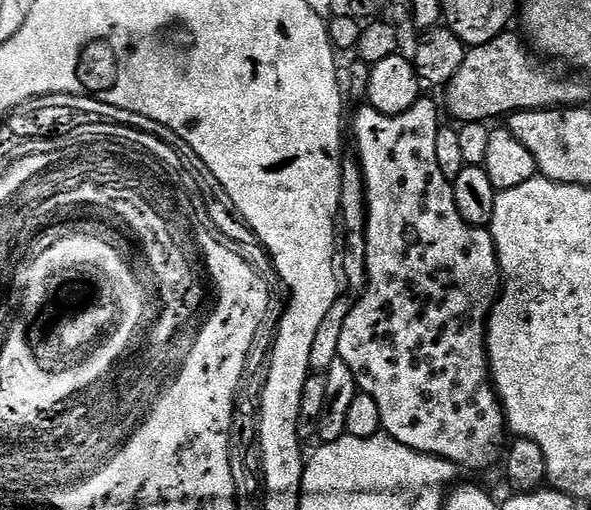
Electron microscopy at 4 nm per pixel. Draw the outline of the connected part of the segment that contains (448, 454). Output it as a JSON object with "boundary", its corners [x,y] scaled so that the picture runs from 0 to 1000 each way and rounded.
{"boundary":[[[724,188],[712,190],[704,206],[673,227],[653,227],[631,208],[616,204],[592,231],[592,263],[602,269],[601,308],[609,312],[609,327],[616,331],[616,367],[623,378],[623,445],[619,447],[619,525],[623,527],[623,559],[616,563],[609,584],[596,600],[596,610],[579,624],[579,659],[572,667],[572,700],[599,729],[599,745],[607,771],[626,776],[633,792],[640,792],[643,831],[648,849],[658,859],[673,863],[673,871],[687,871],[687,878],[701,878],[716,890],[739,890],[745,898],[768,906],[777,916],[826,914],[839,898],[839,880],[856,853],[853,800],[839,759],[832,753],[832,729],[826,724],[826,680],[822,676],[822,633],[832,602],[849,561],[846,512],[839,500],[839,480],[832,469],[831,449],[816,443],[797,443],[775,420],[770,398],[766,359],[748,345],[748,329],[741,329],[741,306],[734,298],[734,275],[741,275],[741,259],[748,245],[745,224]]]}

